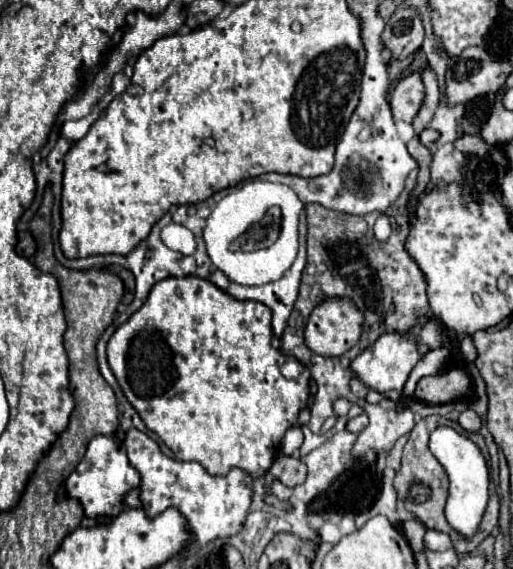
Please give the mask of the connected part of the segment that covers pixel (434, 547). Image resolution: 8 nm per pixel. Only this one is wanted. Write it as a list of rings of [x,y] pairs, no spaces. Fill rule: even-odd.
[[[427,531],[423,537],[423,549],[425,551],[445,551],[451,549],[451,539],[449,535],[441,533],[441,531]]]

